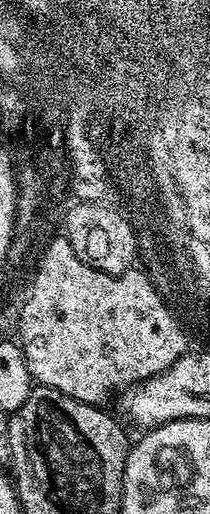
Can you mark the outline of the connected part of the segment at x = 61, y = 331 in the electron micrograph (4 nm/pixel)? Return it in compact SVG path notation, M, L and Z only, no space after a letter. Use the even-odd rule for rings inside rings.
M56 236L51 239L47 243L47 245L44 246L40 258L40 267L36 270L36 275L33 276L32 282L30 278L30 285L27 287L26 290L26 297L24 300L24 307L20 309L20 317L18 319L18 331L20 330L20 338L18 337L18 345L20 347L20 351L24 354L24 359L26 360L26 364L28 365L28 371L32 373L32 381L33 383L42 385L42 386L49 386L50 388L54 388L58 392L62 392L66 396L70 396L74 400L78 400L79 402L90 402L93 404L104 404L104 401L107 400L108 397L111 396L112 390L117 390L117 392L123 391L125 388L131 388L141 382L145 382L148 378L153 378L156 374L161 374L164 370L168 370L170 367L172 367L176 361L178 361L179 358L184 357L186 351L189 349L187 339L181 338L181 329L179 321L174 319L173 317L169 317L168 310L165 309L164 306L161 305L163 298L158 293L158 291L155 288L155 284L153 284L148 277L148 275L144 272L141 272L139 269L136 271L136 268L129 269L127 272L117 276L114 274L107 274L106 272L102 272L101 270L95 270L94 268L90 268L90 264L86 264L83 262L83 260L78 257L78 255L74 252L74 248L71 246L70 243L68 243L67 237L64 236Z

